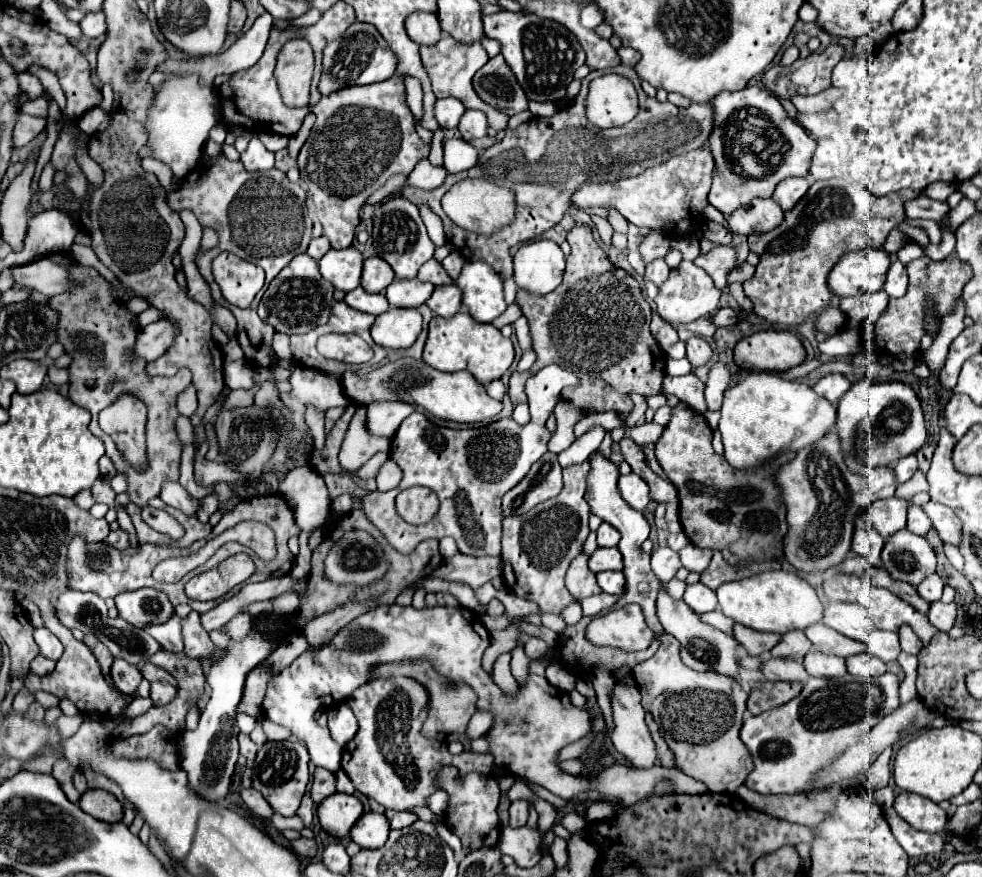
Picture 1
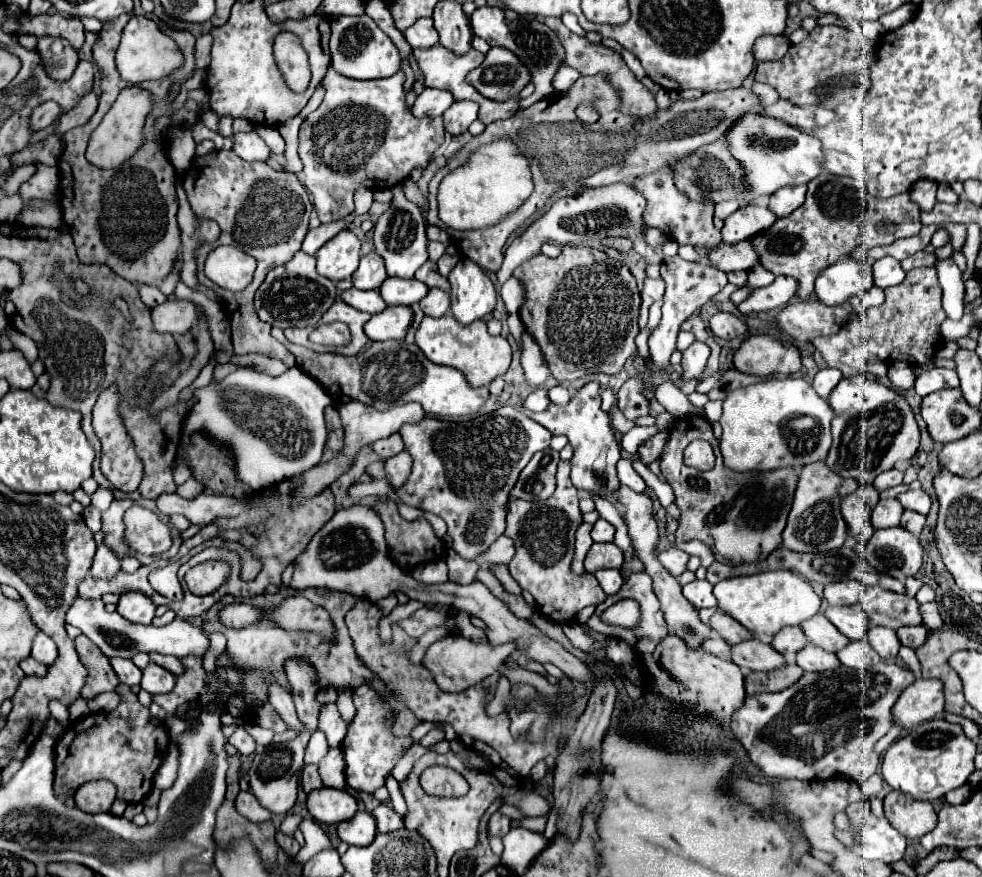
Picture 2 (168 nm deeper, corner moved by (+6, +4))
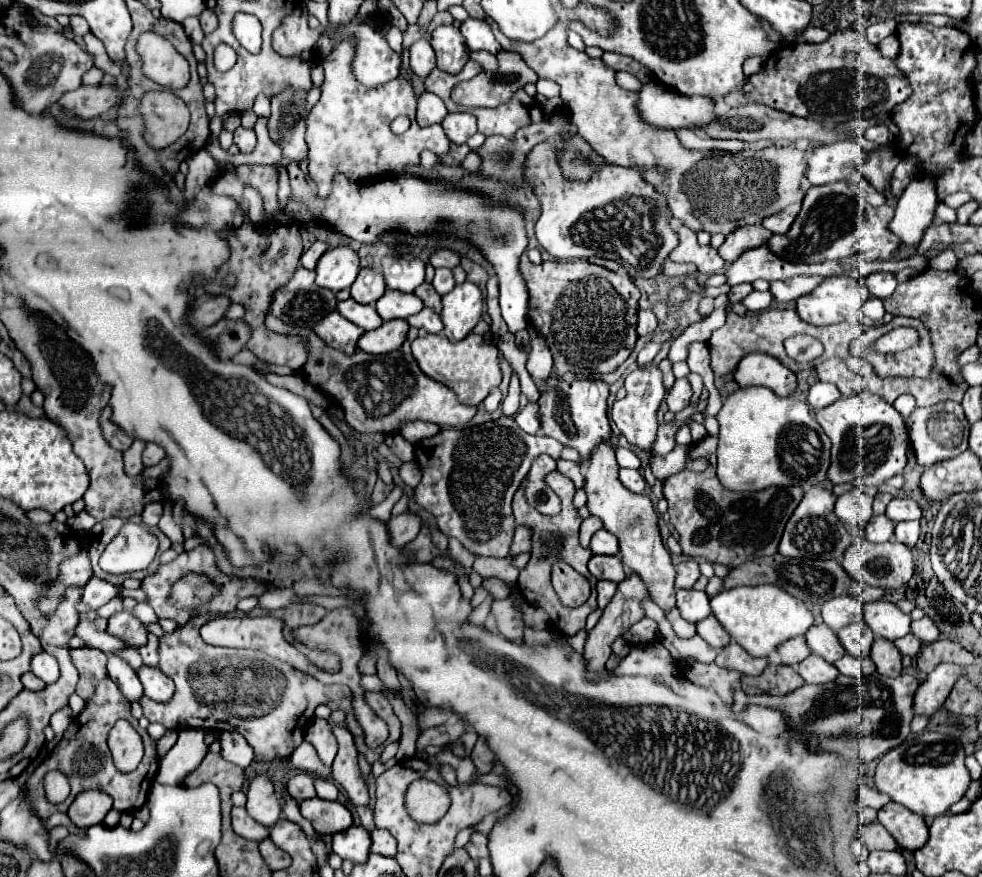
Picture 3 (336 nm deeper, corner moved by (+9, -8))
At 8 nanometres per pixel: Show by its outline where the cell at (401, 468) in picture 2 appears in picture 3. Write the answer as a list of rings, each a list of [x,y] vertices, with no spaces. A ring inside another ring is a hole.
[[[410,461],[410,463],[404,463],[402,467],[400,467],[400,477],[402,477],[402,481],[408,485],[408,487],[416,487],[418,483],[420,483],[420,477],[422,473],[420,473],[420,469],[418,469],[418,463],[416,461]]]

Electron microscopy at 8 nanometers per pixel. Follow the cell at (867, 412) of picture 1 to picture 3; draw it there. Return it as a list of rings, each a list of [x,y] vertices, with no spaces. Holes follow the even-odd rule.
[[[870,393],[842,397],[830,407],[816,411],[816,421],[832,441],[832,465],[828,479],[852,485],[882,485],[890,477],[902,473],[908,459],[910,439],[902,415],[884,399]]]

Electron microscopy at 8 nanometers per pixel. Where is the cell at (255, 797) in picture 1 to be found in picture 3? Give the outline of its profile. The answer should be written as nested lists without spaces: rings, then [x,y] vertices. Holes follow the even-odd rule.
[[[234,807],[232,809],[232,829],[244,837],[244,839],[250,839],[250,841],[262,841],[268,837],[268,827],[260,825],[258,821],[254,821],[244,807]]]

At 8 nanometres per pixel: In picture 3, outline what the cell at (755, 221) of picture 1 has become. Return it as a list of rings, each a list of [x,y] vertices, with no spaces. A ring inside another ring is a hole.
[[[746,225],[736,229],[734,233],[726,235],[724,243],[720,245],[718,253],[724,257],[724,261],[730,265],[734,263],[742,253],[756,249],[764,243],[768,243],[768,239],[772,237],[772,233],[768,229],[764,229],[762,225]]]

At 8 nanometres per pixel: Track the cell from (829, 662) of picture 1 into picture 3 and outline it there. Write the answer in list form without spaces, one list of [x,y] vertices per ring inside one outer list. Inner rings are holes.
[[[818,655],[806,657],[796,665],[796,671],[806,683],[830,683],[838,677],[838,669],[828,661],[822,661],[822,657]]]

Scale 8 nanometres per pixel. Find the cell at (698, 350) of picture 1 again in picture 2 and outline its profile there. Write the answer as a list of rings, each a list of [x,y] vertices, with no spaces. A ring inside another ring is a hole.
[[[695,341],[689,348],[682,353],[681,366],[683,368],[683,380],[699,379],[705,365],[707,365],[707,359],[711,355],[711,349],[701,343],[701,341]]]

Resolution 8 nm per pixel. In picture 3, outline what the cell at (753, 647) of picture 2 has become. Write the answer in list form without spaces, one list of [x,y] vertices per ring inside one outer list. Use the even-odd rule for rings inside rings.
[[[732,641],[730,645],[720,649],[720,653],[716,657],[716,663],[720,667],[738,671],[742,675],[758,675],[768,665],[768,659],[756,659],[756,657],[748,655],[746,649],[742,649],[738,643]]]

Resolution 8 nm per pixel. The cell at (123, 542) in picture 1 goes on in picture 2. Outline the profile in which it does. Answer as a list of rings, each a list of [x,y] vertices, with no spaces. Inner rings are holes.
[[[101,543],[97,547],[95,557],[93,557],[91,575],[99,577],[99,579],[109,579],[109,577],[113,577],[117,573],[117,569],[121,569],[119,557],[113,553],[113,549],[109,549],[105,543]]]

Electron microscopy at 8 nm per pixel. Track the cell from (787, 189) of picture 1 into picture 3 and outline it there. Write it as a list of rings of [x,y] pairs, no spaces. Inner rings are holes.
[[[780,211],[780,213],[772,215],[772,217],[766,217],[766,219],[762,221],[762,225],[764,225],[768,231],[772,231],[772,233],[780,233],[780,235],[782,235],[782,233],[786,233],[786,231],[790,229],[792,221],[794,221],[794,217],[792,217],[790,213]]]

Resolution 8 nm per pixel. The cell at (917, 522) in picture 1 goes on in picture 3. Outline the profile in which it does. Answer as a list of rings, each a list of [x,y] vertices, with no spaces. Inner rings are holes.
[[[906,521],[906,523],[896,523],[896,529],[894,529],[894,537],[908,545],[910,549],[916,545],[918,537],[920,537],[920,523],[918,521]]]

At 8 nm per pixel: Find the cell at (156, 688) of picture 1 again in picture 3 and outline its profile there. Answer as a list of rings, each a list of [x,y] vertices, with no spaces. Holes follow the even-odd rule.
[[[142,665],[138,669],[138,677],[144,685],[144,695],[154,701],[168,701],[174,693],[174,683],[158,669],[158,667],[146,667]]]

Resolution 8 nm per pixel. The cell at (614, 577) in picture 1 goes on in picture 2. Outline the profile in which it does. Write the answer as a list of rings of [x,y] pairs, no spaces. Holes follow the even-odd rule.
[[[601,569],[601,571],[593,573],[593,575],[597,577],[601,589],[603,589],[607,595],[617,593],[617,591],[621,589],[621,585],[623,585],[623,577],[621,577],[621,573],[619,573],[617,569]]]

